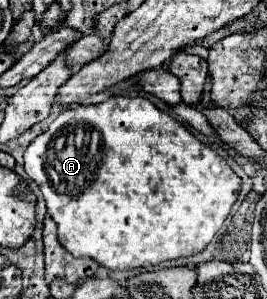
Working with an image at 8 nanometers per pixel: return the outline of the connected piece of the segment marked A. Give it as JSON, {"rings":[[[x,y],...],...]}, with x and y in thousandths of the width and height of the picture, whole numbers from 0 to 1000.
{"rings":[[[423,318],[386,344],[363,351],[296,351],[243,365],[169,445],[154,445],[94,505],[94,579],[146,619],[169,679],[176,679],[176,712],[191,732],[213,746],[213,793],[221,813],[273,853],[288,860],[341,860],[371,886],[408,893],[423,906],[461,906],[461,900],[498,900],[498,893],[566,893],[603,873],[640,873],[663,860],[700,860],[715,846],[738,846],[783,819],[798,786],[828,766],[835,739],[850,732],[865,686],[880,679],[895,632],[903,632],[903,599],[873,579],[873,565],[850,552],[850,538],[813,518],[813,505],[775,492],[775,512],[760,512],[760,478],[715,452],[670,405],[655,405],[640,385],[618,371],[596,371],[558,331],[543,324],[461,324],[461,318]]]}

